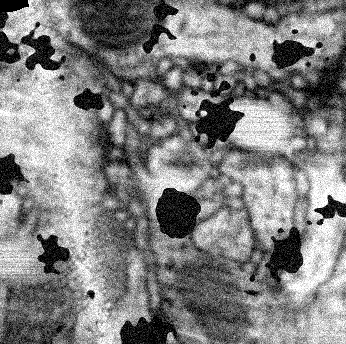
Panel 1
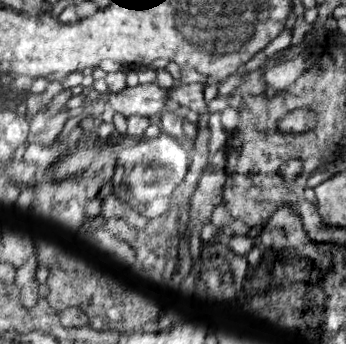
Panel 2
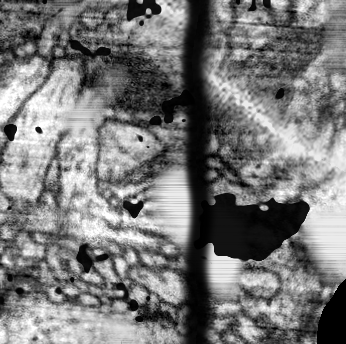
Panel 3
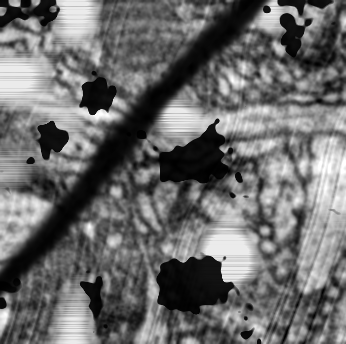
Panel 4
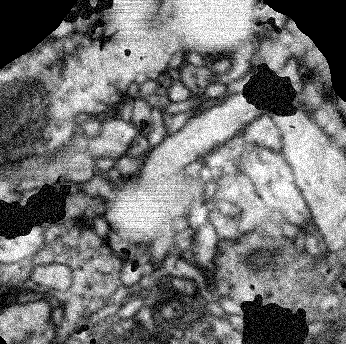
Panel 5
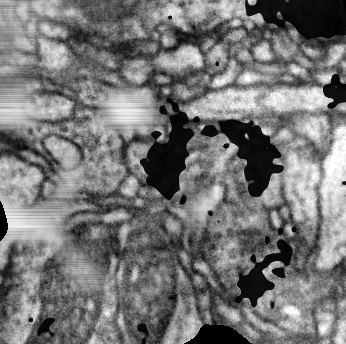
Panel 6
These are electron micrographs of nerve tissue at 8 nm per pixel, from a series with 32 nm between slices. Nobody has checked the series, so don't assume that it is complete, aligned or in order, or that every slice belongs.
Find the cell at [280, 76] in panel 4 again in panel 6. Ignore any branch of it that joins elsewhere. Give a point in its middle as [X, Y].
[283, 45]

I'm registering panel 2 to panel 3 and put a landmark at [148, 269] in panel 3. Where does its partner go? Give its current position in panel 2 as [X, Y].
[133, 110]

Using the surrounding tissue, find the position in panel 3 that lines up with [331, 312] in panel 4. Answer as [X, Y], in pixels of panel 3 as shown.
[61, 32]

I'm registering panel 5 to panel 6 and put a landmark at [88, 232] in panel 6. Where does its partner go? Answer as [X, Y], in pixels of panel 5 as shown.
[116, 334]

